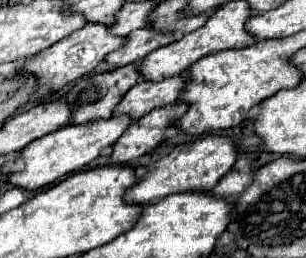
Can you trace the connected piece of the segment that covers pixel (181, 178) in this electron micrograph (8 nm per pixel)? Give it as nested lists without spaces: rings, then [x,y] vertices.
[[[203,135],[203,137],[195,139],[193,143],[177,145],[169,155],[157,159],[151,165],[151,169],[133,187],[129,187],[129,191],[125,191],[125,203],[149,205],[149,203],[163,199],[165,195],[173,195],[173,193],[209,191],[233,167],[235,159],[237,159],[237,145],[229,137]]]

